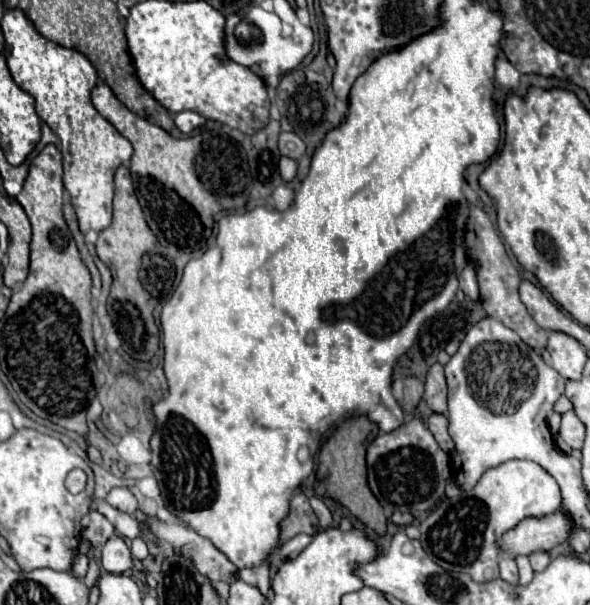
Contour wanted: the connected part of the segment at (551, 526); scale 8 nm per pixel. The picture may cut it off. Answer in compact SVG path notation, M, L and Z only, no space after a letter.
M554 511L544 519L530 517L508 531L500 539L500 547L512 557L530 555L532 551L552 551L556 545L566 541L566 535L572 527L570 517L562 511Z

